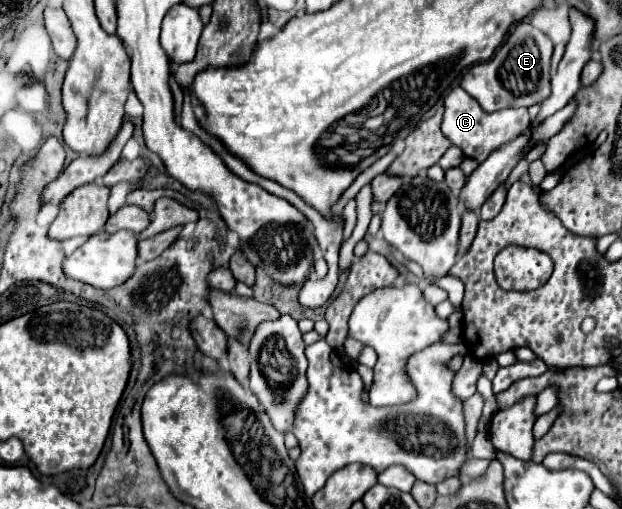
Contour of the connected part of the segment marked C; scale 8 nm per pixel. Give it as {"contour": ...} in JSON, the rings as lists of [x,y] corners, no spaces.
{"contour":[[[454,87],[446,95],[444,107],[446,111],[442,119],[442,133],[452,141],[452,145],[460,147],[466,157],[472,157],[478,163],[482,163],[498,147],[520,137],[520,133],[524,133],[530,127],[528,109],[520,107],[520,109],[502,109],[496,113],[486,113],[462,87]]]}

